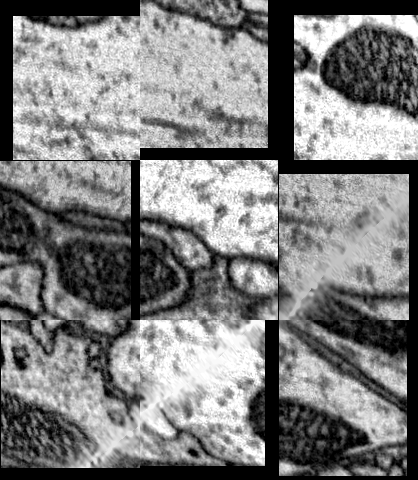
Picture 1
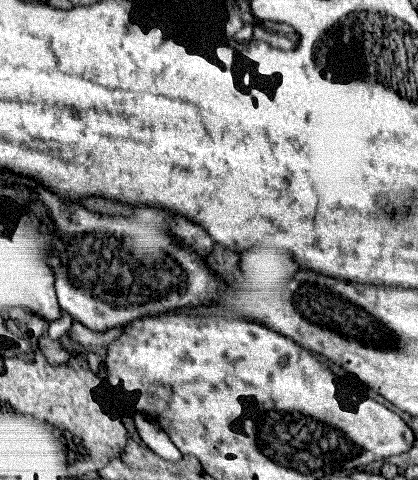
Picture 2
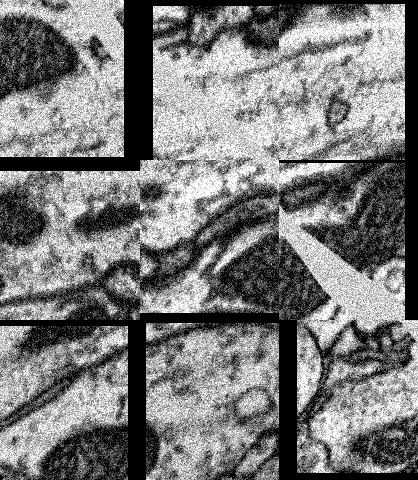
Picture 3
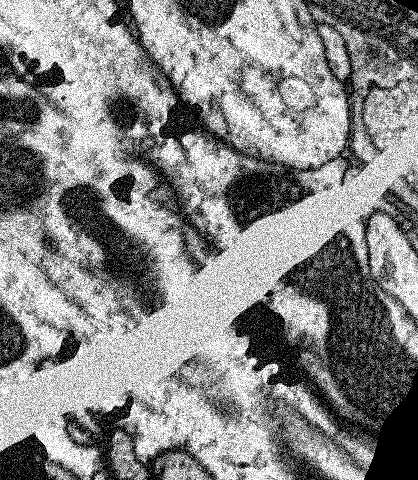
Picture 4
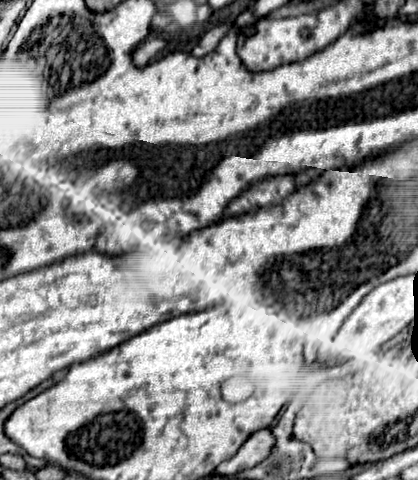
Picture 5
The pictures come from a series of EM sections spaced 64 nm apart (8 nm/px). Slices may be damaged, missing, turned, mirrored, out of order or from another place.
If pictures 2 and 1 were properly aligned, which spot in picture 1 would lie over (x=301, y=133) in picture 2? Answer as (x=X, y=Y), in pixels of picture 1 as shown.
(x=309, y=153)

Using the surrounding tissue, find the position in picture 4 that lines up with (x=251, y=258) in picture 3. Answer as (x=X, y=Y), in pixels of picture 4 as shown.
(x=232, y=207)

